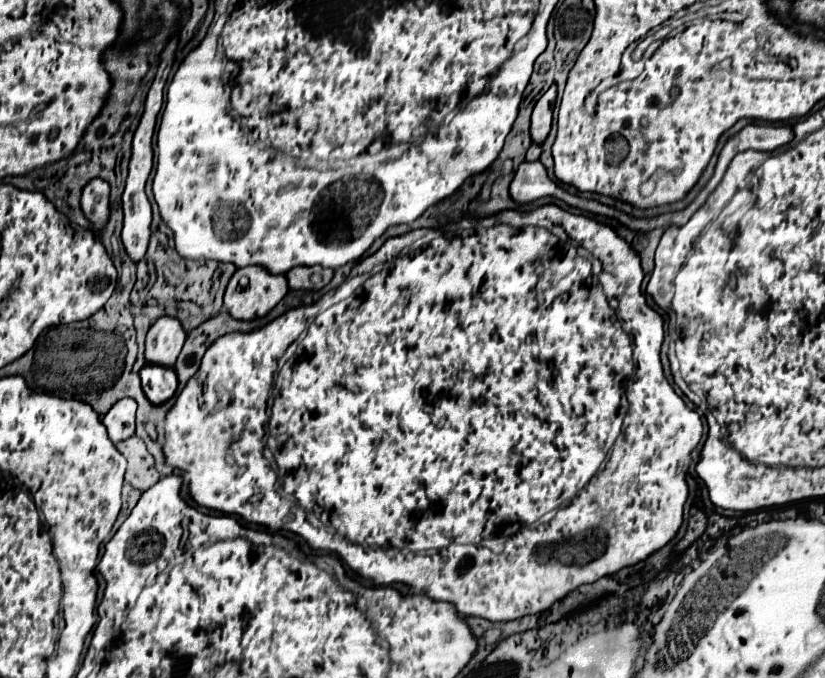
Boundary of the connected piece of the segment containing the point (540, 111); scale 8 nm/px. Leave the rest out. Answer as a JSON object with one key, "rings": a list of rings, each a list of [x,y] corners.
{"rings":[[[552,85],[536,103],[534,111],[532,111],[532,121],[530,121],[530,137],[532,143],[542,145],[550,133],[550,125],[552,125],[552,105],[556,99],[556,85]]]}

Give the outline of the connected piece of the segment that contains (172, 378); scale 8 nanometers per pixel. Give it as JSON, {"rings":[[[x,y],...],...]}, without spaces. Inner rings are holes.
{"rings":[[[144,365],[140,369],[142,389],[152,405],[162,405],[176,393],[178,379],[174,369],[166,369],[160,365]]]}

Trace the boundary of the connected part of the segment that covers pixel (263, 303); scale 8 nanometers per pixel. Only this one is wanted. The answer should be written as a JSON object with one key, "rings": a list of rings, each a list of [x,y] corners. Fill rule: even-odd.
{"rings":[[[262,267],[238,269],[224,293],[224,309],[238,321],[266,317],[290,291],[286,275],[270,275]],[[240,277],[248,277],[248,287],[240,289]]]}

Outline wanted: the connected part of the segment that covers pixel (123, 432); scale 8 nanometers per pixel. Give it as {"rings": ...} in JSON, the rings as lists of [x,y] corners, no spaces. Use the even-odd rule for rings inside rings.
{"rings":[[[120,399],[102,419],[108,429],[110,441],[120,443],[134,435],[136,431],[136,401],[134,399]]]}

